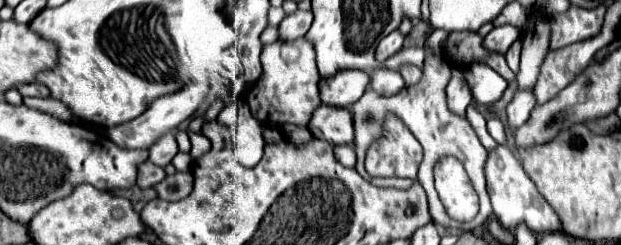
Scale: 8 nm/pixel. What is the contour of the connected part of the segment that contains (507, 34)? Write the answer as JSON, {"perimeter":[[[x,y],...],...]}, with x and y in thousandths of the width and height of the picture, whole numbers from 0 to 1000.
{"perimeter":[[[807,102],[807,110],[797,110],[778,167],[778,184],[791,208],[800,208],[800,216],[816,216],[816,200],[839,151],[839,118],[829,110],[829,102]]]}

